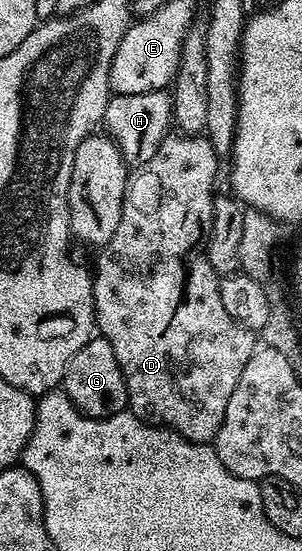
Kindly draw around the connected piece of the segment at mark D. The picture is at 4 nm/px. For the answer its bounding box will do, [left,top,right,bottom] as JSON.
[94,133,256,443]

